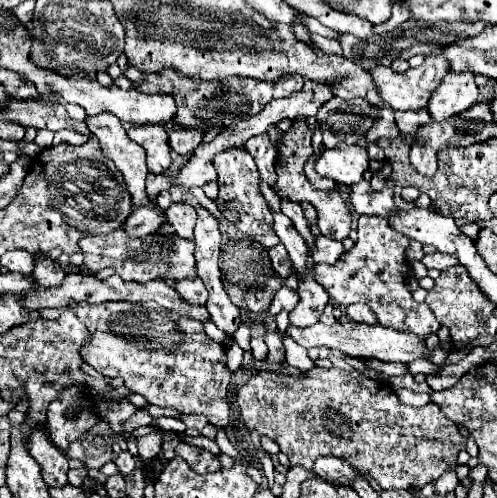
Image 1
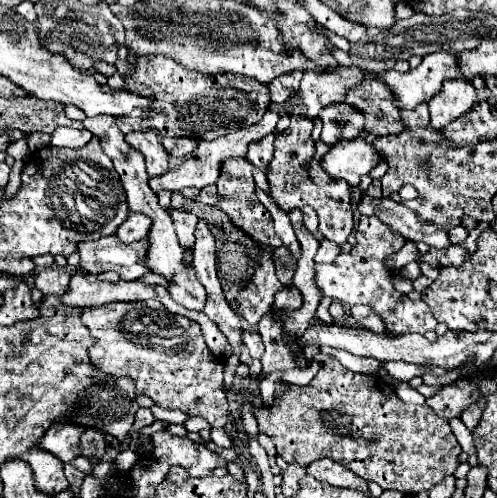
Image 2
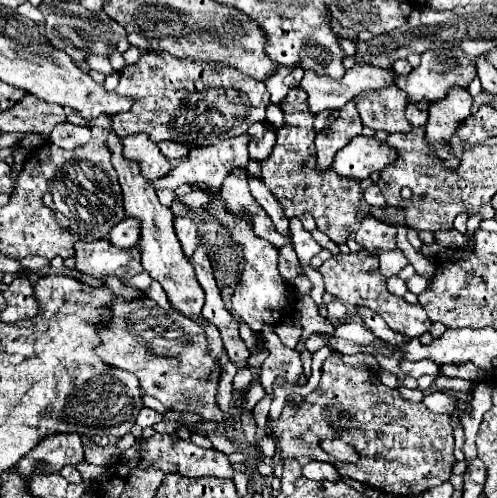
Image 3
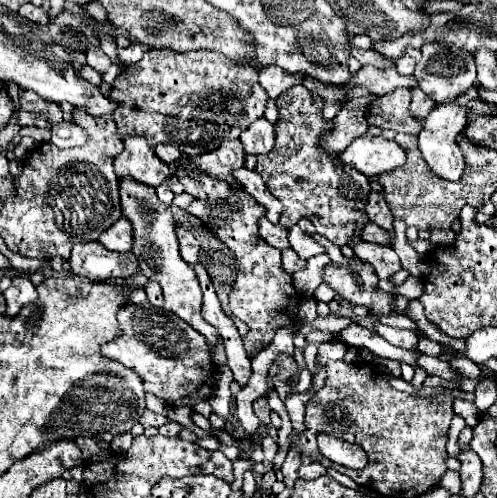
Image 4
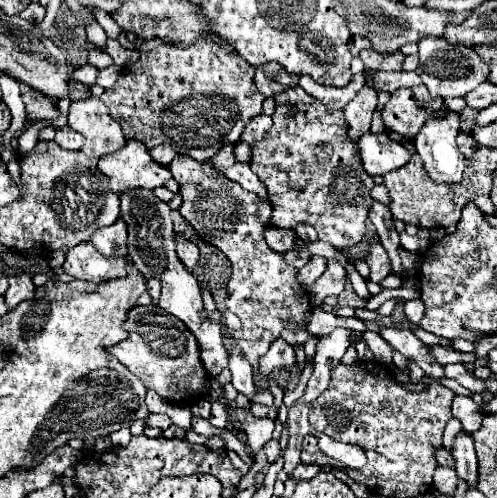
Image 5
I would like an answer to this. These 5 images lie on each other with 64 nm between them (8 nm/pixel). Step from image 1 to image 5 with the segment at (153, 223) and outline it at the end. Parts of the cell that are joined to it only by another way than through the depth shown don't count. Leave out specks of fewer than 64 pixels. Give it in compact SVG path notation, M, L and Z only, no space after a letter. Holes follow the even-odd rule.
M118 218L112 226L100 228L94 232L90 242L104 252L104 256L126 256L128 254L128 228L122 218Z

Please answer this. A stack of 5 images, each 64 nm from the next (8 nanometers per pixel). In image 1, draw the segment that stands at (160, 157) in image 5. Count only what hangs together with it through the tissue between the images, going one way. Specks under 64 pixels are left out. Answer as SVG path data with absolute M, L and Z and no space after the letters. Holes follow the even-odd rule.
M176 126L168 130L168 142L170 148L178 154L188 154L192 152L200 142L202 142L204 130L200 128L184 128L184 126Z

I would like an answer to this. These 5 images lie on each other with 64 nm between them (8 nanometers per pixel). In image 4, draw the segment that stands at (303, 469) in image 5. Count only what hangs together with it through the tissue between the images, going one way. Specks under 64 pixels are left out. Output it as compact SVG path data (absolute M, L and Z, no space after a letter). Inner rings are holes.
M312 462L312 464L300 466L300 470L298 470L298 476L302 480L316 480L316 478L320 478L324 474L326 474L326 468L320 462Z

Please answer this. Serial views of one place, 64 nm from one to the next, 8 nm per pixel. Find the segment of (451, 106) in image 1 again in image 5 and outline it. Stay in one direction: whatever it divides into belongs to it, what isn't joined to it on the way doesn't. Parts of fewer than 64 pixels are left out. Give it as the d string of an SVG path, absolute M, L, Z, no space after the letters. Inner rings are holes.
M444 110L444 116L426 120L414 138L414 146L422 164L434 182L460 182L464 172L464 156L456 146L460 132L460 114Z

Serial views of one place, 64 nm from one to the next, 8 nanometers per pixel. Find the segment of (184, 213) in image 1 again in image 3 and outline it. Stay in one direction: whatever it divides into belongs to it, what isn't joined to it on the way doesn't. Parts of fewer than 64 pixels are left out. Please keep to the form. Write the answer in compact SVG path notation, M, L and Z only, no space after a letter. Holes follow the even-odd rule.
M176 216L174 218L174 228L176 228L176 236L182 244L182 250L184 254L190 258L192 252L196 250L196 244L198 244L198 228L196 228L196 222L188 216Z

